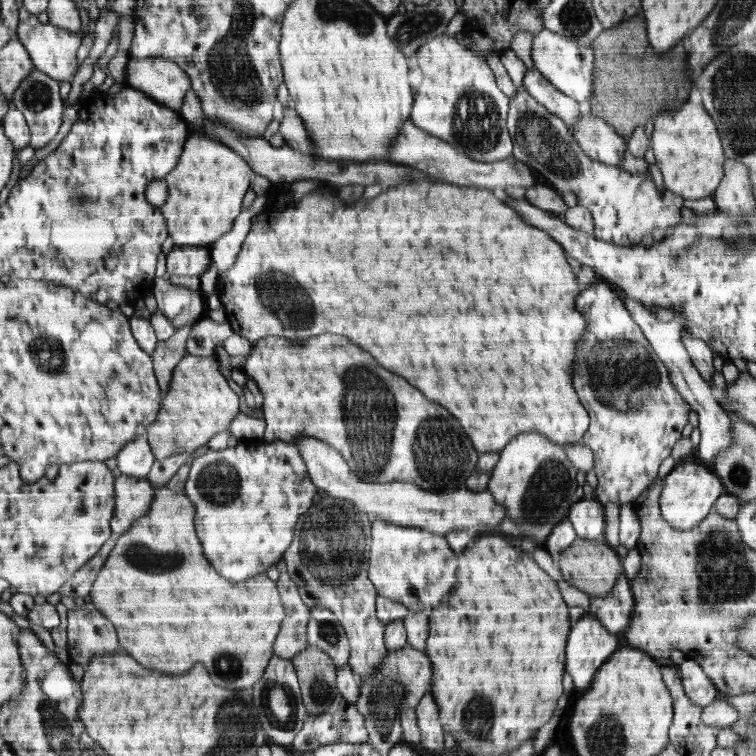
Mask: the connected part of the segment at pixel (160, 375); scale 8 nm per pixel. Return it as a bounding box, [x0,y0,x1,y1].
[153,323,193,398]

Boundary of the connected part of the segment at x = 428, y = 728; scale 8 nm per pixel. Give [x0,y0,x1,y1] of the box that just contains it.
[415,692,444,751]

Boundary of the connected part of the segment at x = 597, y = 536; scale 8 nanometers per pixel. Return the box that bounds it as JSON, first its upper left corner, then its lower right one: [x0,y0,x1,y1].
[568,498,605,540]

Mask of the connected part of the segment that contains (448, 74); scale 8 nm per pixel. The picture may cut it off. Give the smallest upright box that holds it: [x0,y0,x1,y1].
[413,34,514,162]

